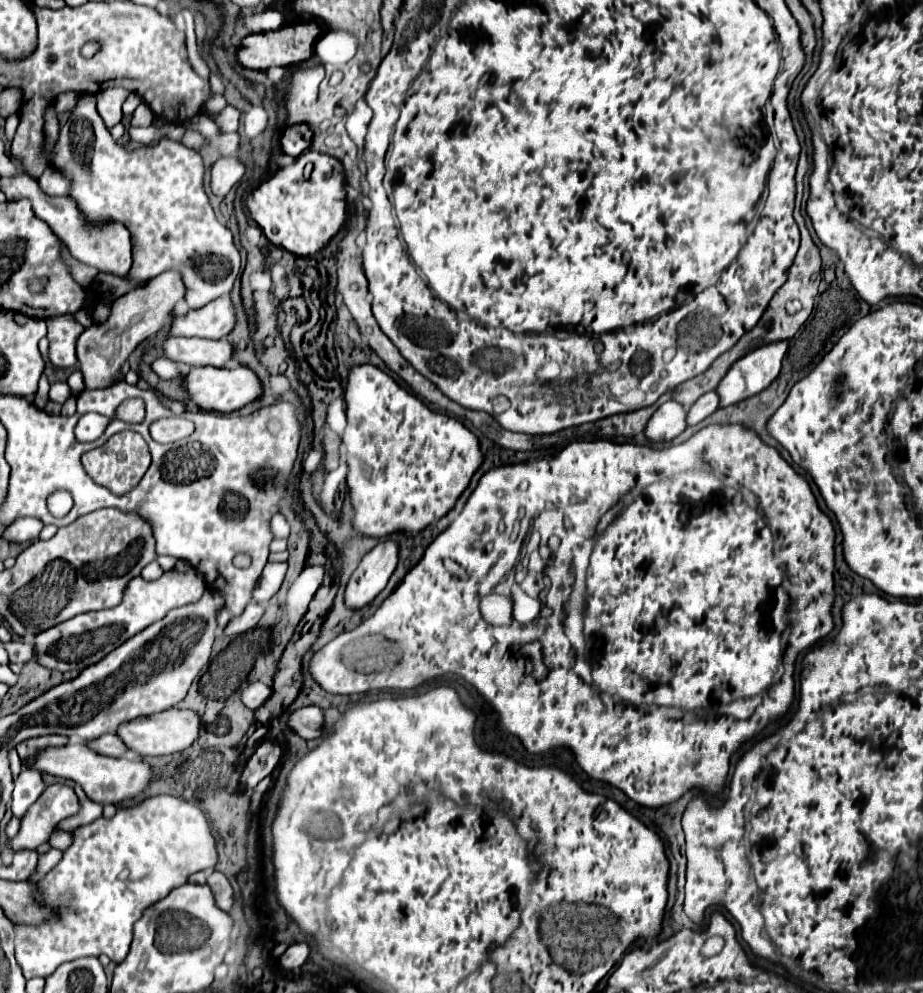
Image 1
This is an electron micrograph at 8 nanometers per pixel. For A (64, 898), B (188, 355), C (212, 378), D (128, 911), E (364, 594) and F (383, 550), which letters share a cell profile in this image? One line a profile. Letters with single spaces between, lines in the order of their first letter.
A D
B
C
E F

